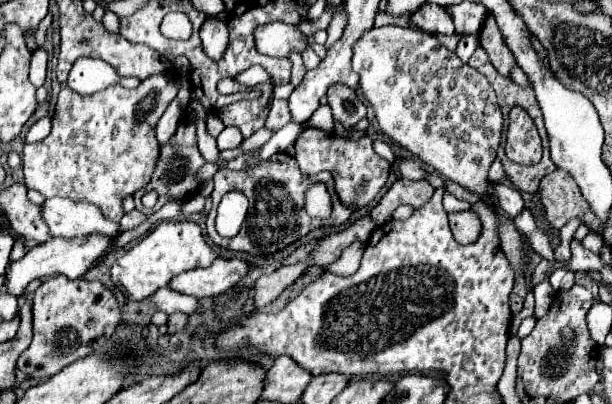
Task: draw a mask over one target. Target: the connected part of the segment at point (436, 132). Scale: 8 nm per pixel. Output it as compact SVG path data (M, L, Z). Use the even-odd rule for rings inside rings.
M382 26L382 28L372 28L370 32L366 32L358 44L354 44L354 58L352 58L352 68L354 72L360 76L360 90L364 94L364 98L372 104L376 120L380 124L380 130L390 136L396 144L400 144L404 150L408 150L410 154L418 156L422 162L430 164L432 168L436 168L444 178L466 186L472 192L484 192L486 194L486 184L488 184L488 168L492 164L492 160L496 158L496 148L500 142L500 130L502 130L502 112L498 108L496 102L496 94L490 86L490 82L476 70L472 70L468 64L462 64L460 58L450 52L448 48L444 48L436 36L426 34L422 30L412 30L412 28L400 28L400 26Z

